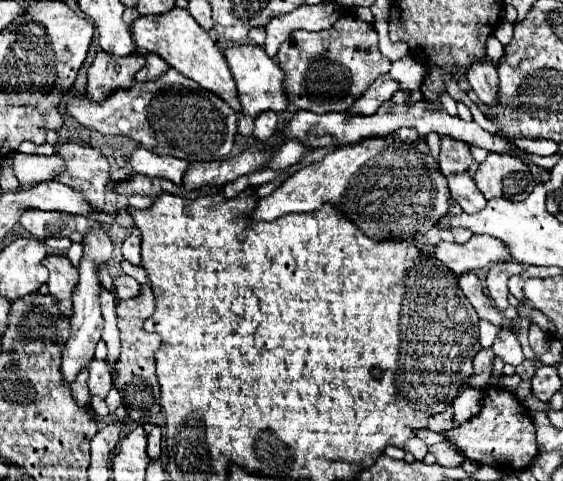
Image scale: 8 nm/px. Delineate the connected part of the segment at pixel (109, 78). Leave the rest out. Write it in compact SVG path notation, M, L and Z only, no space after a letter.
M100 50L88 68L88 88L86 94L94 100L106 98L106 94L118 88L130 88L134 84L134 74L146 64L142 52L132 52L128 56L112 56Z

